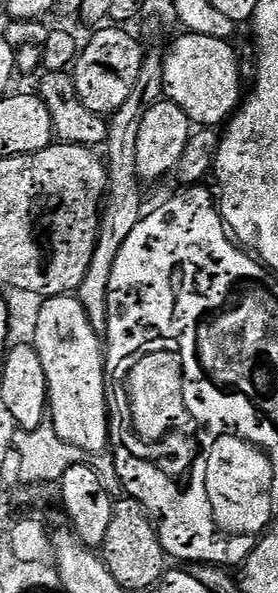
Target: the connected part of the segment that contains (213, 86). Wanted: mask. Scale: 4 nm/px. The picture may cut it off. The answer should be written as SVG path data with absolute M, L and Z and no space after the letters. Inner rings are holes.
M191 32L181 36L165 49L162 96L195 127L222 126L241 103L239 61L226 40Z

